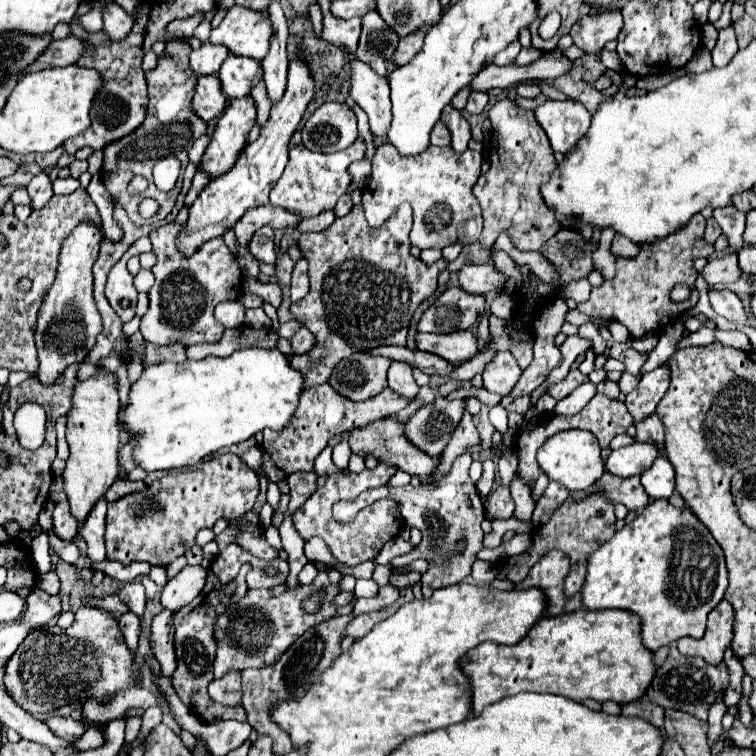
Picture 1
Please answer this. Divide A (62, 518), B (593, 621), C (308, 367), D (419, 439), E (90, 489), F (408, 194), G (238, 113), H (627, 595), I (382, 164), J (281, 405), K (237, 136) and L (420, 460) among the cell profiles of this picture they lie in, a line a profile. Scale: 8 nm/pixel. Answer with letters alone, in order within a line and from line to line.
A
B
C
D
E
F I
G K
H
J
L

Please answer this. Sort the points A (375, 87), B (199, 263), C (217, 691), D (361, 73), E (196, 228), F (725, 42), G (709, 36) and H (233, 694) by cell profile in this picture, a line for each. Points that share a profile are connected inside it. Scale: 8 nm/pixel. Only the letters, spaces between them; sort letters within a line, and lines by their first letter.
A D
B
C H
E
F
G

